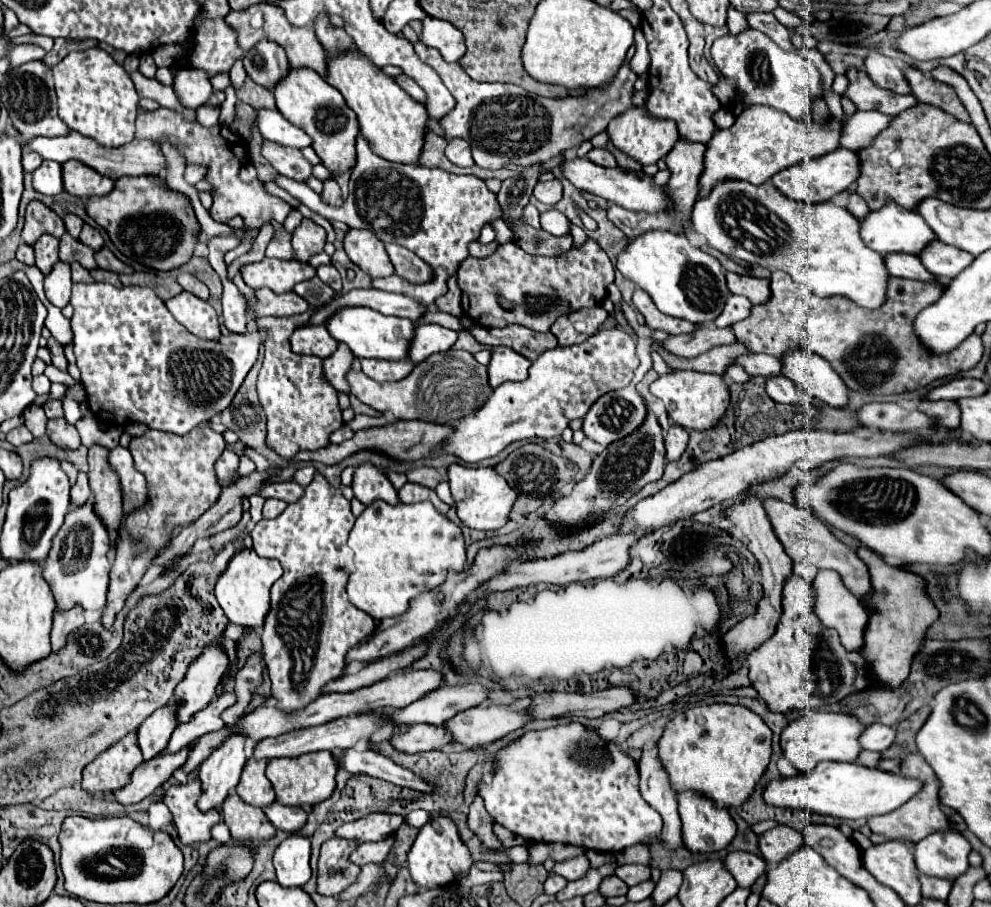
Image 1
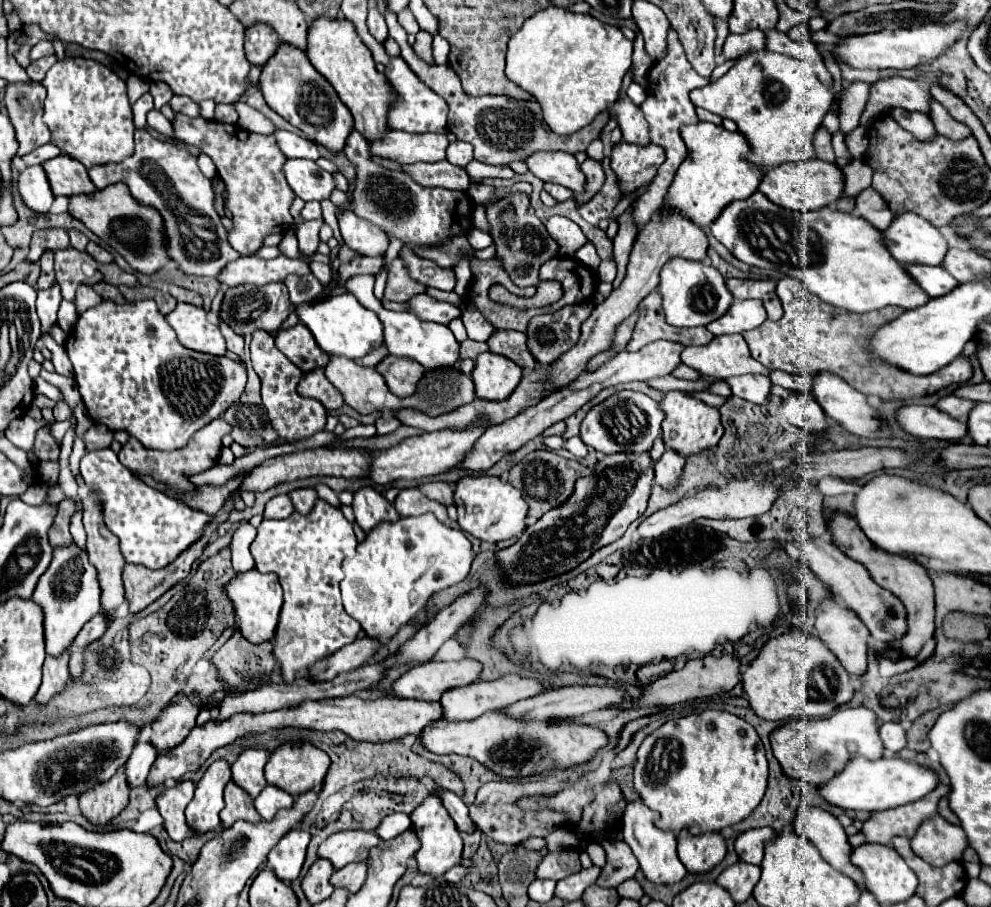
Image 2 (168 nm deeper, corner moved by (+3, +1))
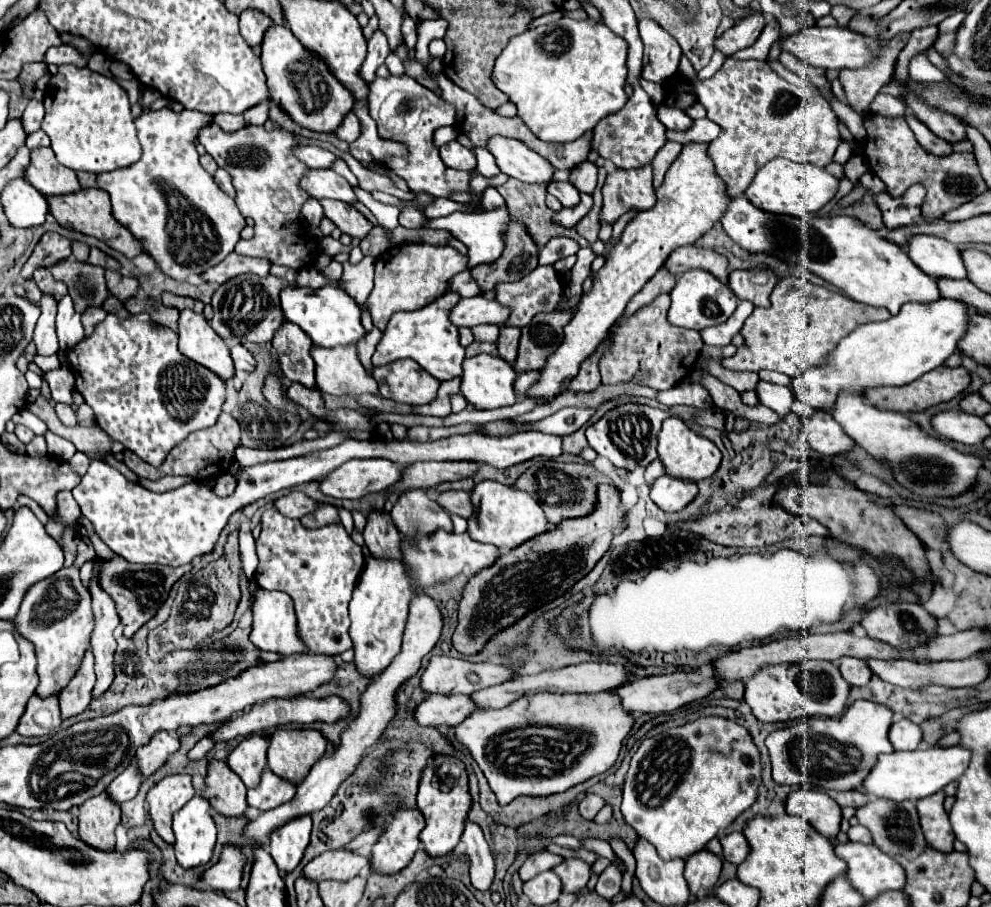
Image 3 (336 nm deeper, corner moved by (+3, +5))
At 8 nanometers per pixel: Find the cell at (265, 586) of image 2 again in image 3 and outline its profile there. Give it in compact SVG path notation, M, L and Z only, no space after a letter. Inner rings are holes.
M257 588L255 604L253 604L253 632L251 642L267 652L277 652L281 656L293 656L293 654L305 654L307 646L303 644L299 630L297 630L297 618L293 610L293 602L283 592L267 592L263 588Z

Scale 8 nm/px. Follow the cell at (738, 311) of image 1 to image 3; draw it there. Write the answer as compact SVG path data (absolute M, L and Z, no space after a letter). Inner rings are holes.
M741 302L727 322L699 332L701 338L703 338L703 342L705 342L707 346L717 346L717 348L723 348L723 346L731 344L731 338L743 328L743 324L745 324L745 320L751 316L753 308L755 308L755 306L753 306L751 302Z

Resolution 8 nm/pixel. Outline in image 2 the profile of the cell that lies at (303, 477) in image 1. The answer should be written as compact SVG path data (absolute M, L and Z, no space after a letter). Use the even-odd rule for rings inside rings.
M319 483L318 485L316 485L315 489L320 498L324 499L326 502L329 502L329 504L331 504L332 506L340 509L341 502L339 501L336 493L331 488Z

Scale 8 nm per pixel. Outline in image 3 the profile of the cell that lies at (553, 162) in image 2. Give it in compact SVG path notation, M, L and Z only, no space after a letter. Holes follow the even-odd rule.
M493 136L487 142L487 150L495 156L503 174L521 182L551 182L555 168L545 158L539 158L539 154L523 146L523 142Z

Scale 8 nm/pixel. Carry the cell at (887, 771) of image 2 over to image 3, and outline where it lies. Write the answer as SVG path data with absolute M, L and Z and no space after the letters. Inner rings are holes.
M931 746L931 748L917 748L911 752L891 752L881 754L875 770L867 776L867 782L861 786L861 792L869 796L889 798L889 800L919 800L923 796L931 796L943 790L949 782L955 782L963 776L971 760L971 752L963 746Z

